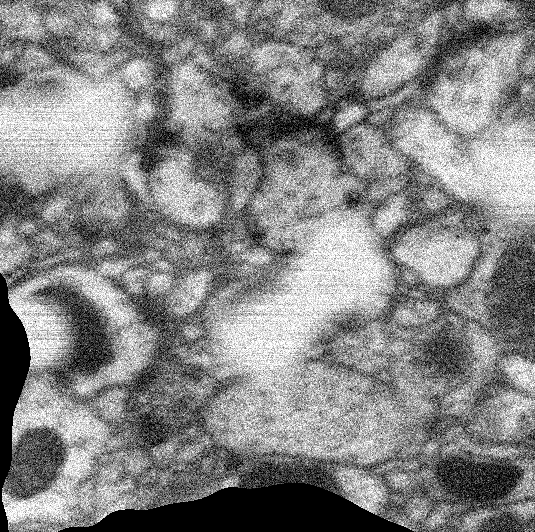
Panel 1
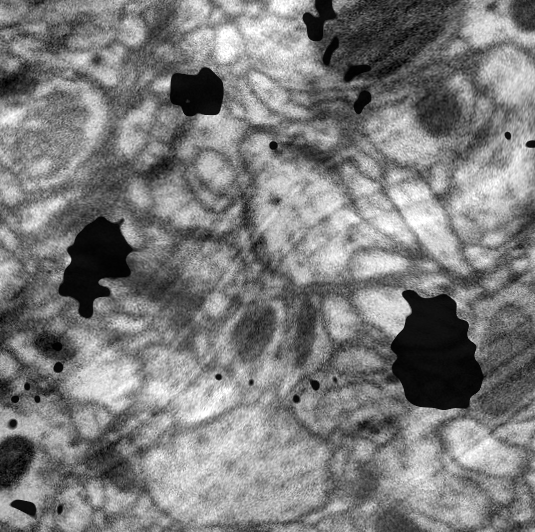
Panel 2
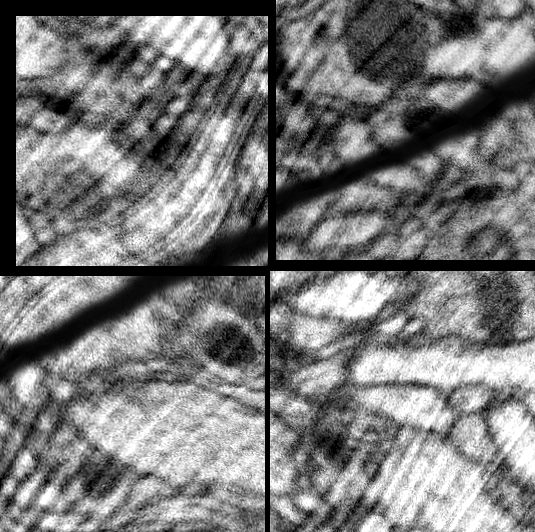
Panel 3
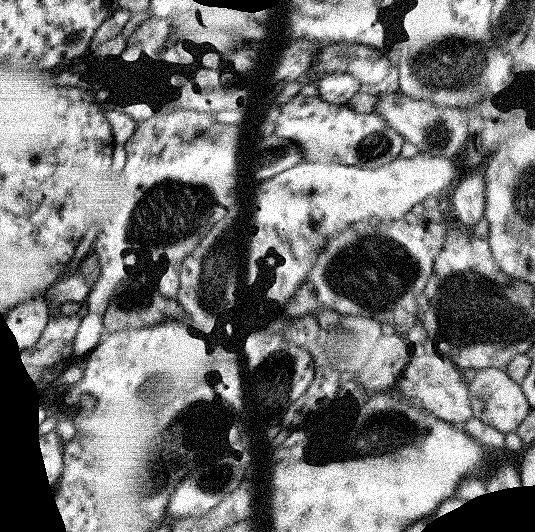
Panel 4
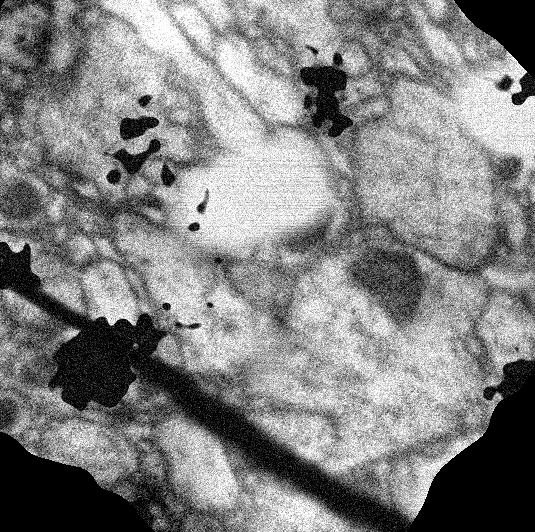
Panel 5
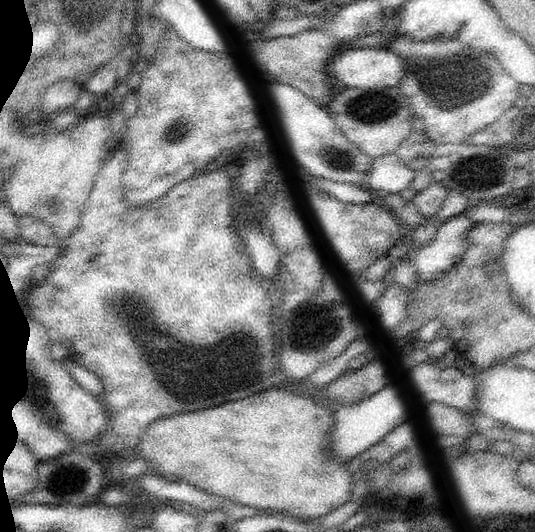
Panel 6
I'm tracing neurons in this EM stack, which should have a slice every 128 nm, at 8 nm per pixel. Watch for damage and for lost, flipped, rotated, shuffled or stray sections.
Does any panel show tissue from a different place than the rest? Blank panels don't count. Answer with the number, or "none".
4

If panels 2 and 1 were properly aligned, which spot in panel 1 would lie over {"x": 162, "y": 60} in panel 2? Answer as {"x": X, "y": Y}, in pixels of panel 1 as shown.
{"x": 145, "y": 44}

